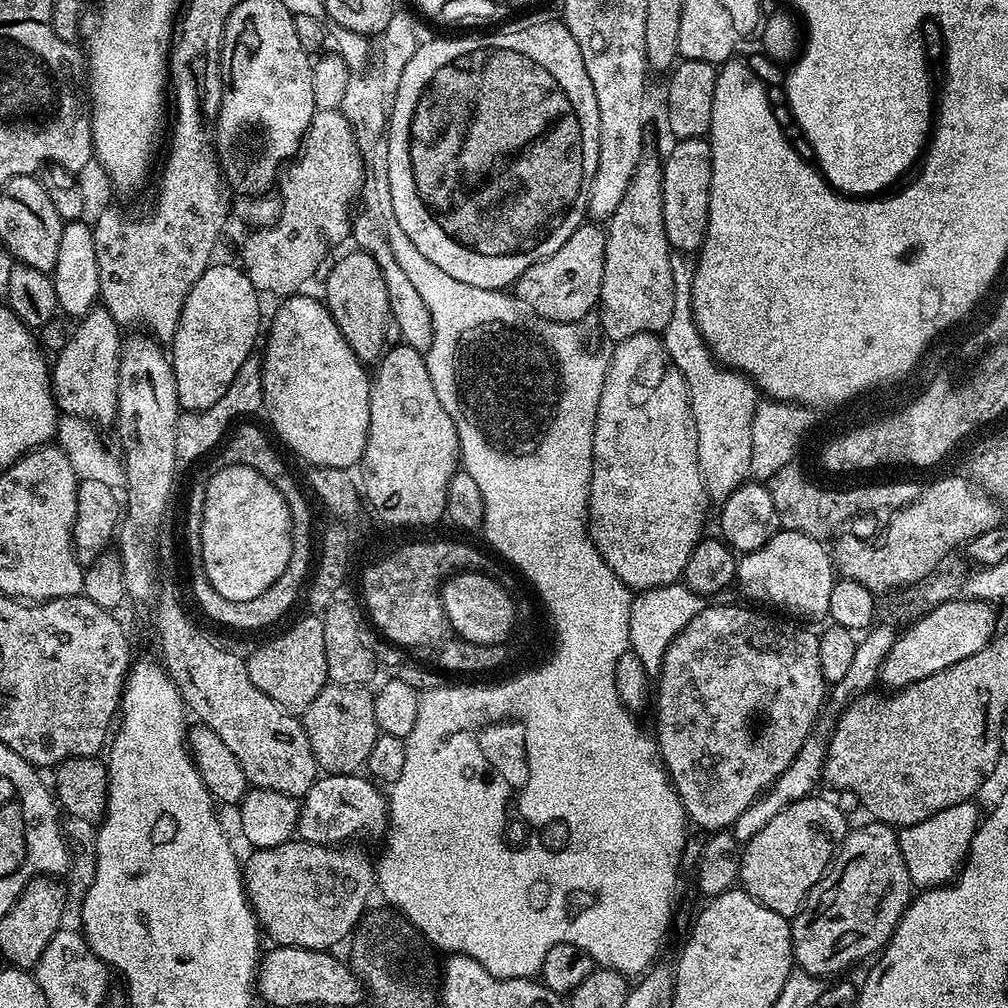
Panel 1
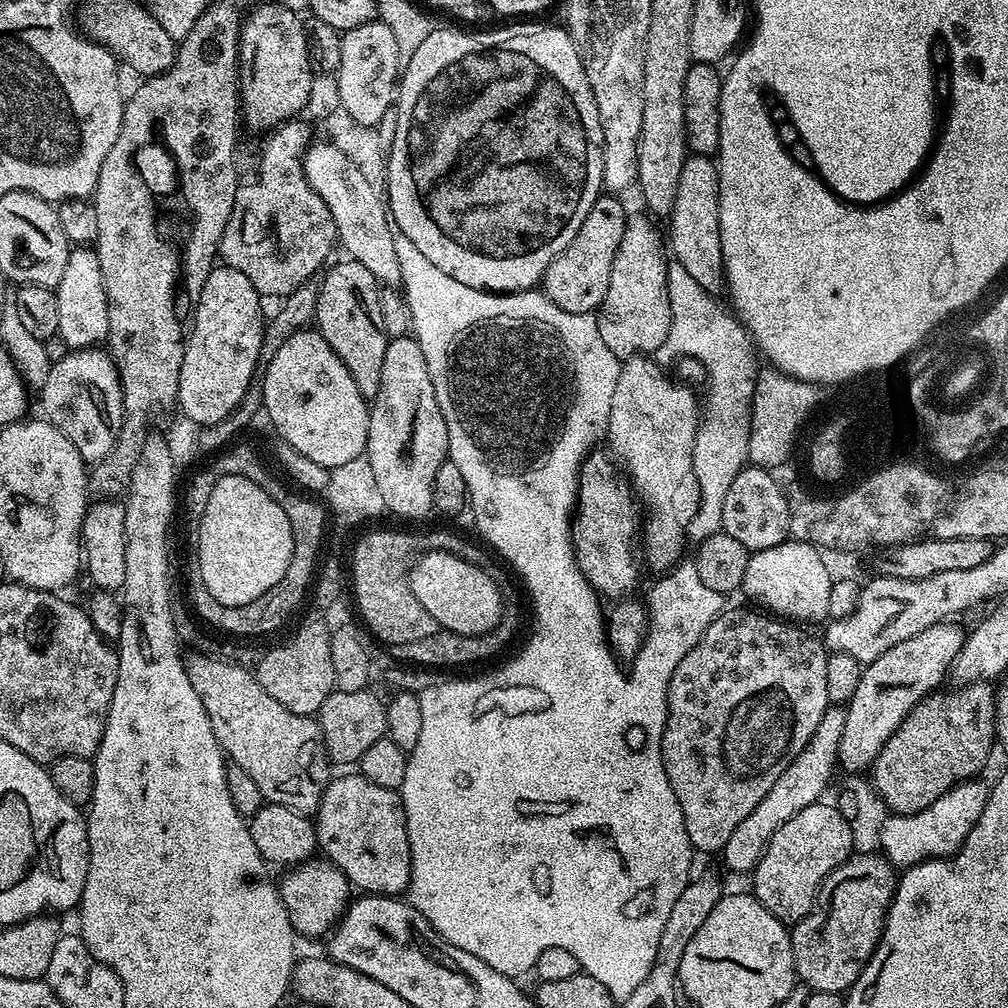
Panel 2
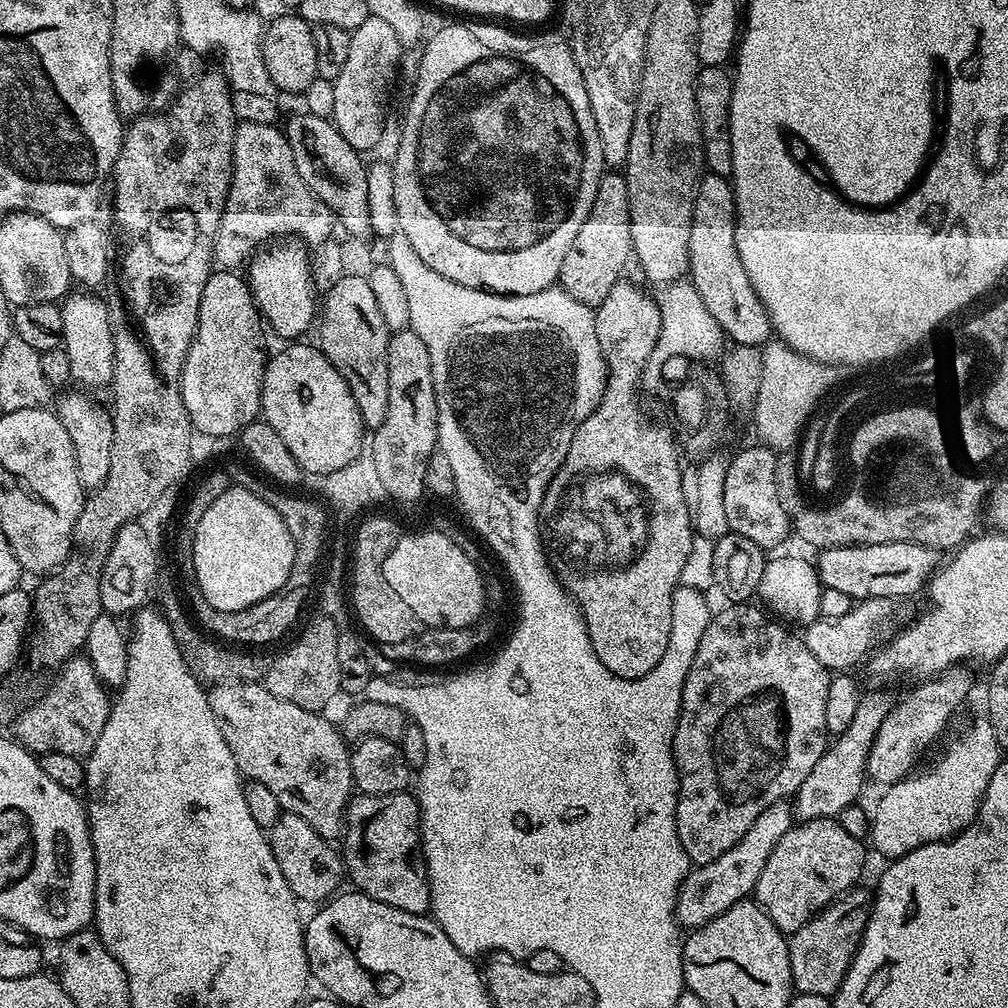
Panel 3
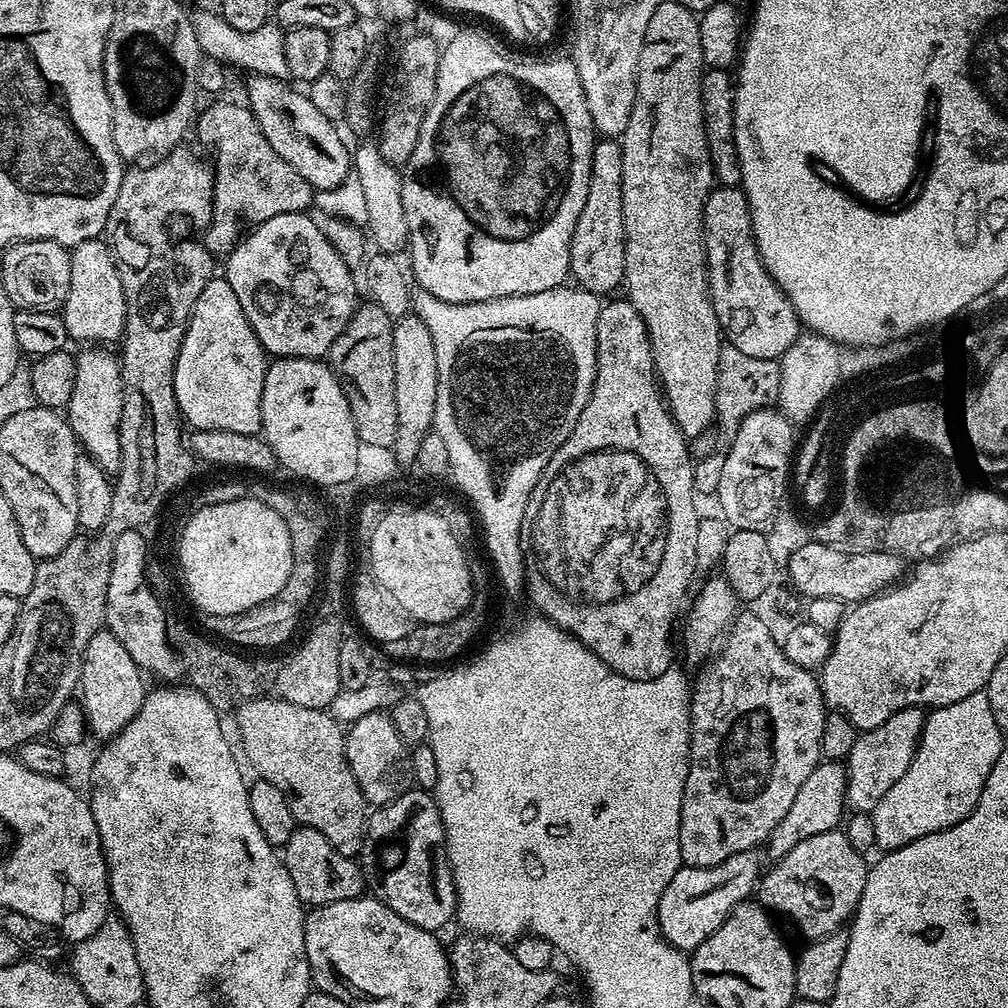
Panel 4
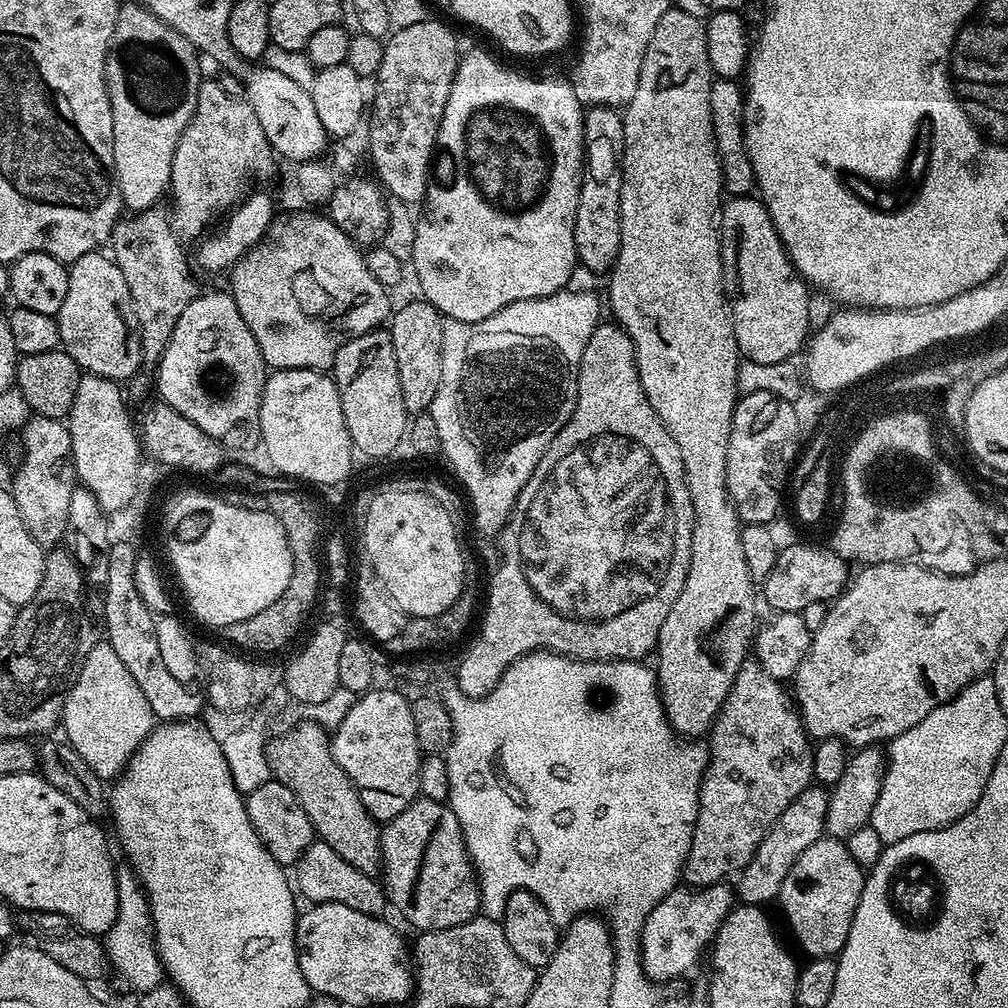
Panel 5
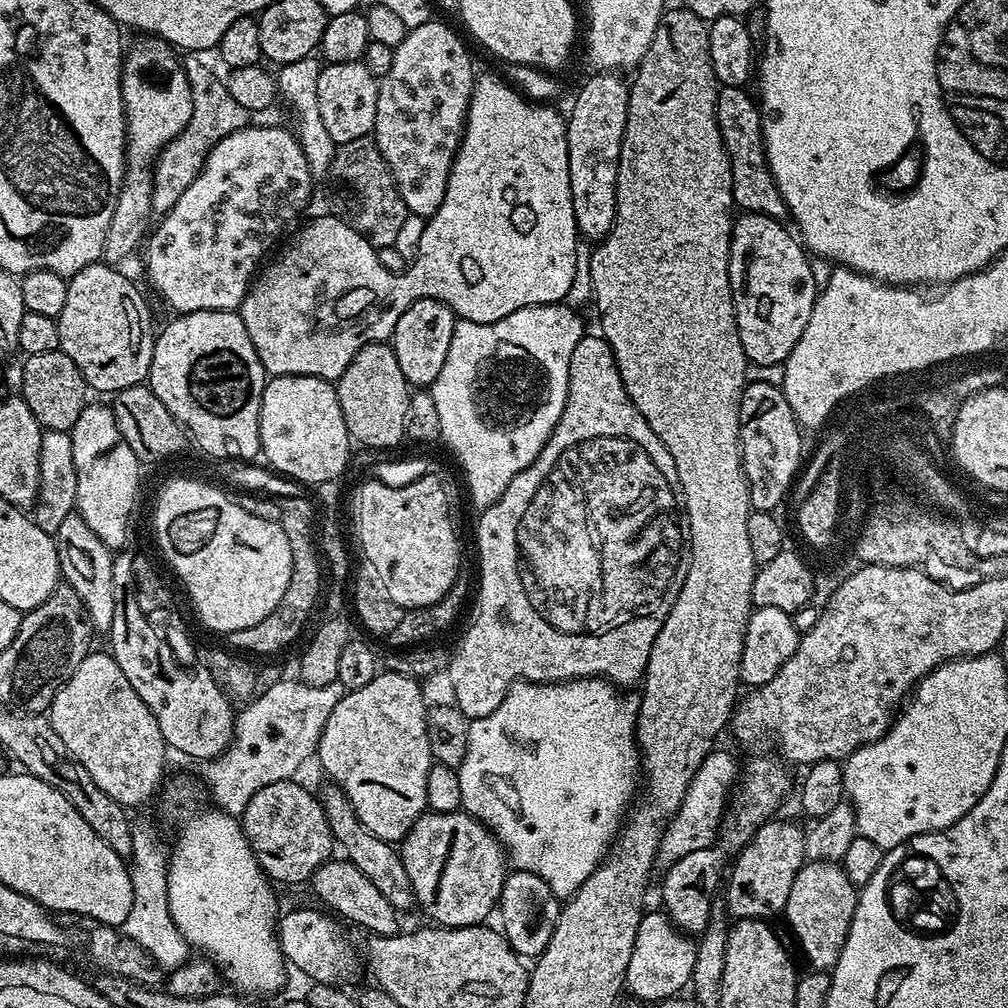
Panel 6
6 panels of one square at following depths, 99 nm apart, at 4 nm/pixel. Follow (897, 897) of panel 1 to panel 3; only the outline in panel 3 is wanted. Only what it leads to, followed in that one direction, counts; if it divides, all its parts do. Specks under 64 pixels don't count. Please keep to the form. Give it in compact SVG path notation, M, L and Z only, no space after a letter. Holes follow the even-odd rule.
M861 890L845 892L827 904L816 916L810 917L797 932L787 937L790 954L790 974L796 992L835 996L842 986L848 968L856 957L862 934L866 930L870 911L870 896Z

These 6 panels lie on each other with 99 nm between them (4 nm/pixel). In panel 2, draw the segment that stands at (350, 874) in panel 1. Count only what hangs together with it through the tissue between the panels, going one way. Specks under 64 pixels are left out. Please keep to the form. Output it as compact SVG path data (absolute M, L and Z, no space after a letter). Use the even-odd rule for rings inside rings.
M313 858L302 864L289 867L288 872L278 880L280 901L288 912L292 929L301 937L327 937L344 915L354 896L354 889L349 884L346 874L338 870L336 865L327 858Z

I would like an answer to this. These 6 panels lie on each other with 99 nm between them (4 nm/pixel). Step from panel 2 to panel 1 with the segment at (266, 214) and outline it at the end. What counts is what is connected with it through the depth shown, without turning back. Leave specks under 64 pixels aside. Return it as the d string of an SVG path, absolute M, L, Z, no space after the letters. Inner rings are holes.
M316 109L296 159L283 169L278 180L281 217L268 228L249 231L240 248L239 263L257 292L279 298L301 295L328 251L349 239L354 219L352 199L361 195L366 173L362 148L356 140L357 129L341 111Z

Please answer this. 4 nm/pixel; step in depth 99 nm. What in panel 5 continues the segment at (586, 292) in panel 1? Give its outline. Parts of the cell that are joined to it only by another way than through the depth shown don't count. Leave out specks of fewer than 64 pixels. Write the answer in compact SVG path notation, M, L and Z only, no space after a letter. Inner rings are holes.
M589 107L584 114L584 167L574 222L574 242L577 261L597 274L607 273L611 269L620 249L623 154L624 122L621 113L615 108Z

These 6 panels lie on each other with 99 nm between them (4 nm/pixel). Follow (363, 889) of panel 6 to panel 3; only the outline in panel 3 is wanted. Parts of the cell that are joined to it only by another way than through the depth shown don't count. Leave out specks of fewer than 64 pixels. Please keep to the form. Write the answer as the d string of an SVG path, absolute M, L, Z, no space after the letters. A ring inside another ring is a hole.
M284 812L278 818L278 822L274 822L274 826L267 829L266 835L270 850L274 850L274 862L278 862L278 870L282 870L282 878L286 878L297 901L309 900L312 906L316 906L341 891L340 883L345 883L346 880L346 869L341 853L337 849L335 852L332 849L335 848L333 841L322 838L322 834L318 834L318 830L314 830L314 826L310 826L310 822L306 822L306 818L298 818L298 814Z

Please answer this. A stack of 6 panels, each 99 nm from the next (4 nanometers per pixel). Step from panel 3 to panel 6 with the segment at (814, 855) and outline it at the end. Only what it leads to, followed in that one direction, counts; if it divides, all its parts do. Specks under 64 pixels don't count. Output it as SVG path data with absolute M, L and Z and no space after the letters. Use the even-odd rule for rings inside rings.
M808 860L798 870L790 886L790 898L782 913L788 919L804 956L812 970L831 970L836 967L842 946L850 934L850 922L858 899L857 885L844 873L839 863L831 860Z

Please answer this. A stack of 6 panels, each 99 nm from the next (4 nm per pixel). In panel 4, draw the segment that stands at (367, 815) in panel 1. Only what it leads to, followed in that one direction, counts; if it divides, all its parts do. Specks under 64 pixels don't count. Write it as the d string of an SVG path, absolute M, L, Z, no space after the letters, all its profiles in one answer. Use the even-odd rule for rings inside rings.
M409 790L373 812L364 826L362 849L362 871L371 895L406 922L439 933L440 928L453 923L456 887L444 850L444 823L435 795L428 790Z

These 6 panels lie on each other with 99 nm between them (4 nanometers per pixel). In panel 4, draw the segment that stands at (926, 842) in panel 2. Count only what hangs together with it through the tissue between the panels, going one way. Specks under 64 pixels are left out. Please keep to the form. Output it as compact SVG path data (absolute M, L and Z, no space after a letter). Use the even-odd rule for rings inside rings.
M987 691L970 694L962 702L927 713L920 744L910 762L910 770L886 790L882 802L870 813L874 822L876 848L892 852L926 834L946 830L962 822L978 806L978 798L1006 746L1005 733L994 722Z

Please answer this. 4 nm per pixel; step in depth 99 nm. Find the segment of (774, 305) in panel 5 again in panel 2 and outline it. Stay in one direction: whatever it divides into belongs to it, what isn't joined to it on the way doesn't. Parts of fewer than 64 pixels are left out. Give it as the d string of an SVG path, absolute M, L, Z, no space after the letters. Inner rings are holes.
M689 155L682 166L682 174L678 174L678 188L674 194L672 211L666 217L666 244L670 249L673 261L682 264L687 271L711 294L722 288L722 261L720 259L720 191L718 178L720 170L715 159Z

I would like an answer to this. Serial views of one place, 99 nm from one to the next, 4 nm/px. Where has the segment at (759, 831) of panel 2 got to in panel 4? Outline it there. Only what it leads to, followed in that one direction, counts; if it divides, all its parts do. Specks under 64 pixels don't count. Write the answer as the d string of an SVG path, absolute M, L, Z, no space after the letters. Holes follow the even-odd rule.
M757 849L742 851L726 858L714 867L690 867L683 865L675 872L662 892L656 907L660 932L668 943L683 952L691 952L701 945L725 921L734 906L749 899L762 874L761 853Z

